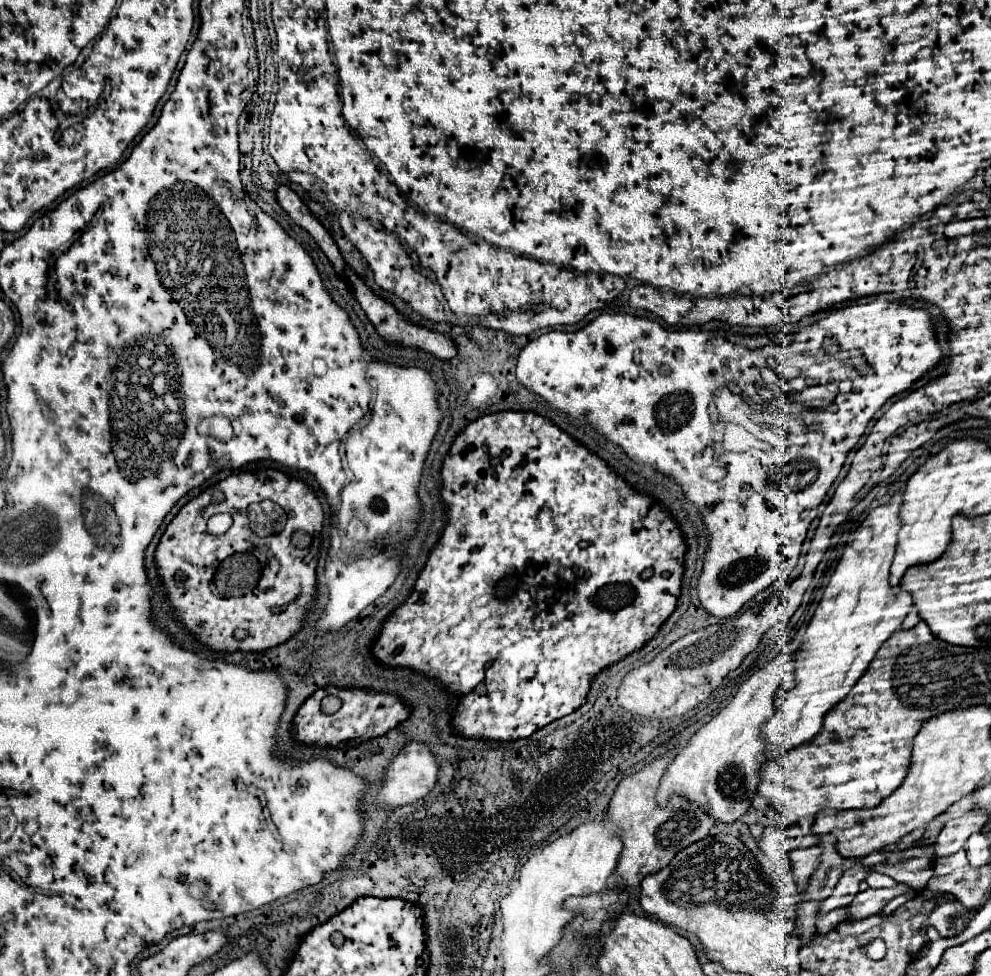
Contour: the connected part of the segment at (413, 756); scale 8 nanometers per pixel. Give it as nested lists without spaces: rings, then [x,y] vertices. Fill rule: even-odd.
[[[411,742],[405,746],[405,750],[393,758],[389,770],[387,770],[387,780],[381,786],[379,792],[379,804],[383,806],[403,806],[411,804],[419,798],[425,798],[437,784],[437,774],[439,774],[439,762],[435,754],[429,750],[425,742]]]

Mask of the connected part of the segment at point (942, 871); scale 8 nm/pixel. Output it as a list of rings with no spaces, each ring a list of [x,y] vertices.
[[[964,850],[946,857],[937,859],[933,867],[933,871],[938,871],[938,876],[944,876],[951,873],[954,869],[968,864],[966,853]]]

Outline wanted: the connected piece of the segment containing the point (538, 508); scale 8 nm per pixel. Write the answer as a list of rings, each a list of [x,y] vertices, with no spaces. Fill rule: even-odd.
[[[507,410],[507,412],[497,412],[497,414],[487,414],[487,416],[481,416],[479,420],[471,422],[453,442],[449,454],[445,456],[443,460],[443,502],[447,504],[447,516],[449,516],[449,522],[437,542],[437,546],[433,548],[433,552],[429,554],[429,560],[425,564],[425,568],[421,570],[417,582],[415,582],[415,590],[413,594],[407,598],[407,602],[403,606],[399,606],[395,610],[393,616],[389,616],[389,620],[383,624],[381,632],[379,632],[379,638],[375,640],[373,644],[373,654],[377,656],[377,660],[381,664],[391,664],[391,666],[409,666],[413,670],[419,670],[419,672],[425,672],[429,674],[431,678],[437,678],[439,682],[451,682],[449,684],[449,692],[451,694],[457,694],[459,696],[459,706],[455,708],[455,716],[453,716],[453,726],[455,730],[461,734],[461,736],[469,736],[469,738],[489,738],[489,740],[519,740],[519,738],[527,738],[531,736],[535,730],[575,712],[577,708],[581,708],[587,700],[587,694],[589,694],[589,688],[591,688],[591,682],[593,678],[609,668],[611,664],[627,658],[629,654],[641,650],[657,632],[659,628],[663,626],[663,622],[673,614],[673,610],[677,608],[677,600],[681,596],[681,580],[683,580],[683,564],[685,564],[685,552],[687,552],[687,544],[685,544],[685,538],[683,538],[683,532],[679,528],[679,524],[675,522],[675,518],[671,516],[671,512],[665,508],[665,506],[653,506],[653,500],[637,490],[633,490],[611,466],[607,466],[607,462],[603,462],[599,456],[595,456],[591,450],[587,450],[585,446],[581,446],[577,440],[573,440],[567,432],[563,432],[561,428],[557,428],[549,418],[543,418],[535,412],[513,412],[513,410]]]

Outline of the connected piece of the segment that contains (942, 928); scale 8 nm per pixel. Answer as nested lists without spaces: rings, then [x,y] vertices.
[[[948,901],[946,904],[935,909],[929,918],[923,923],[923,928],[933,926],[939,932],[941,937],[957,936],[962,931],[955,931],[953,927],[948,927],[948,919],[957,913],[966,913],[971,911],[965,908],[960,902],[952,903]]]

